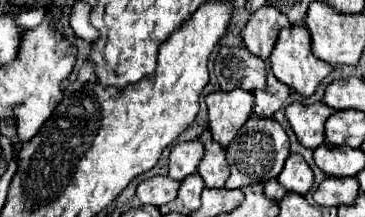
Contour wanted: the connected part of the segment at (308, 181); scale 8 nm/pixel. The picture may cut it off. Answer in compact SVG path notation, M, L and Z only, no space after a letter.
M290 154L282 172L280 172L280 176L278 176L278 182L288 192L306 194L314 184L314 174L300 154Z

